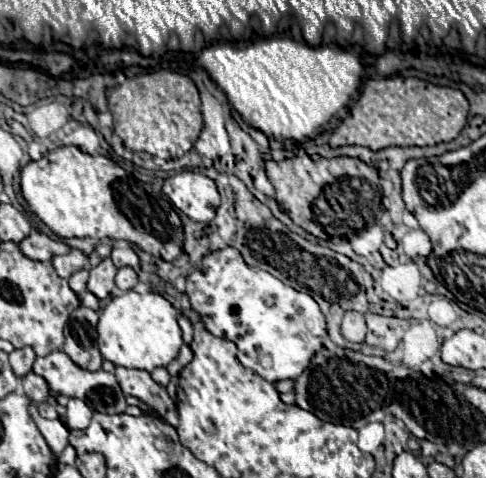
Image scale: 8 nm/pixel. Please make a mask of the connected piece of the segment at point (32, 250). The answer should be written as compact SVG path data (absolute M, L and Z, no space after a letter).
M31 232L25 240L19 242L21 252L31 260L51 260L57 254L67 254L71 248L63 242L51 240L47 234Z

